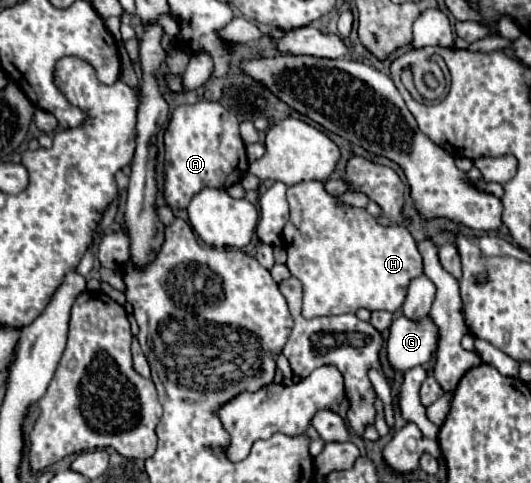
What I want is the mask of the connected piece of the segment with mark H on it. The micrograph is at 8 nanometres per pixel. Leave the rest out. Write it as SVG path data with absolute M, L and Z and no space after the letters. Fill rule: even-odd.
M321 181L297 183L287 189L287 201L291 207L291 219L283 229L283 243L287 251L287 269L293 277L303 283L303 317L329 317L355 313L365 307L369 311L391 311L401 309L409 281L423 273L421 253L413 235L403 225L381 225L373 215L361 207L349 207L339 203L337 197L329 195Z

